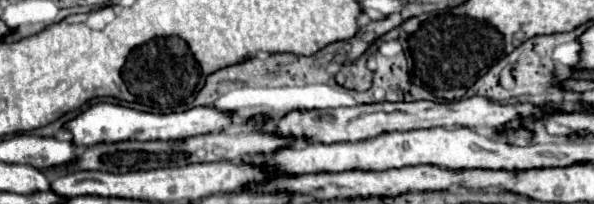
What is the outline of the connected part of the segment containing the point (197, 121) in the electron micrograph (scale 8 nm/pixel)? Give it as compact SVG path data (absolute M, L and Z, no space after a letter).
M98 103L92 105L88 111L80 113L72 121L66 123L66 129L74 135L74 145L94 145L94 143L116 143L116 141L176 141L176 139L188 139L196 135L206 135L214 131L228 129L234 113L232 111L220 111L214 107L194 107L184 113L168 113L168 115L156 115L156 113L144 113L122 105L110 105L110 103Z

